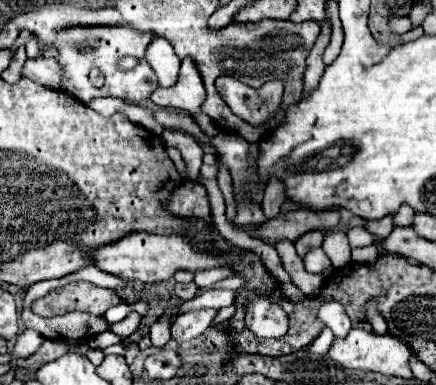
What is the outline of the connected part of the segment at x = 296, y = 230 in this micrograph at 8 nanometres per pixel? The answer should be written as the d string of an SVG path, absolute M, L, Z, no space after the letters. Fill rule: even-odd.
M297 208L293 212L287 212L283 216L277 216L273 220L267 220L259 230L251 232L253 236L265 240L267 244L277 244L281 240L295 242L303 234L311 230L333 230L341 220L339 210L325 210L325 212L311 212L307 208Z

